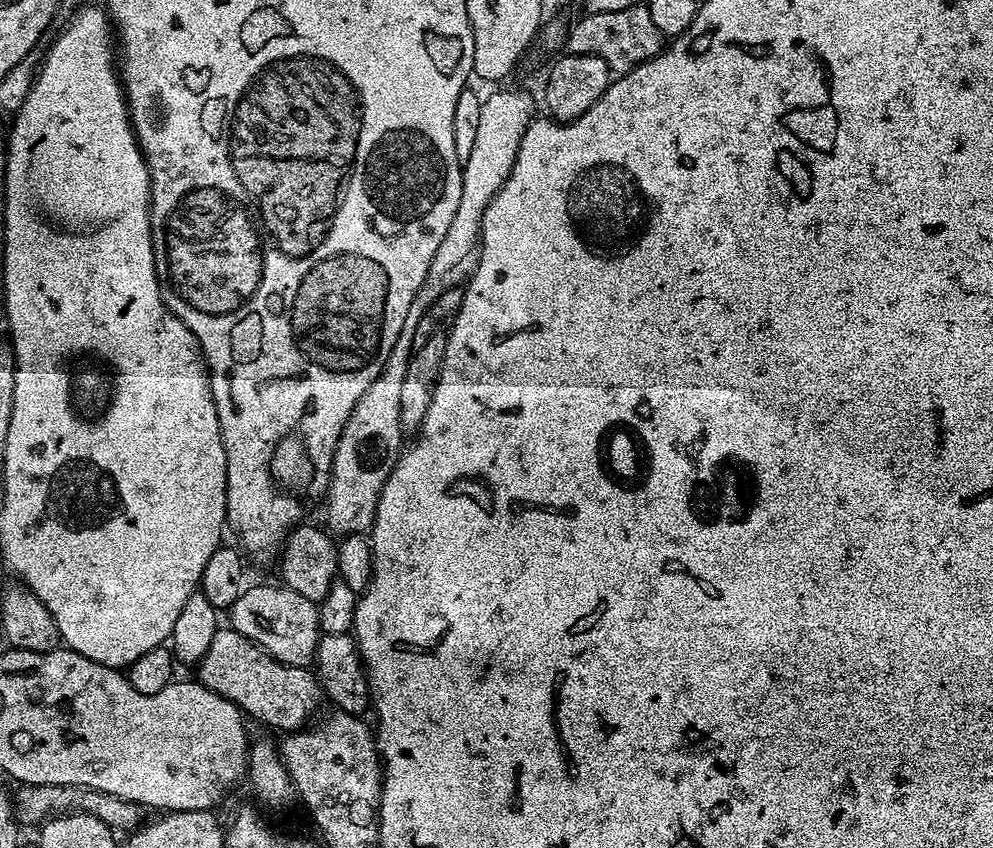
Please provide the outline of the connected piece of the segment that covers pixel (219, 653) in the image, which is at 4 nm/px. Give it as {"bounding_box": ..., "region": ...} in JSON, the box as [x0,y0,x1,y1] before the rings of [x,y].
{"bounding_box":[198,626,322,734],"region":[[[231,626],[217,627],[214,642],[210,642],[210,650],[200,659],[198,671],[199,683],[237,704],[245,717],[253,716],[258,723],[277,728],[280,734],[301,731],[317,715],[316,707],[322,701],[315,671],[283,664]]]}

